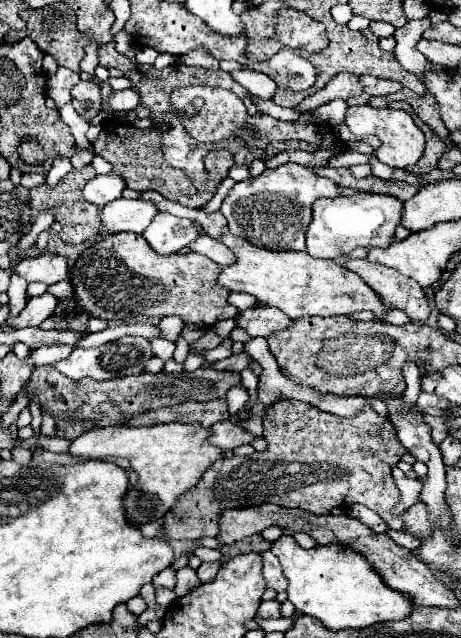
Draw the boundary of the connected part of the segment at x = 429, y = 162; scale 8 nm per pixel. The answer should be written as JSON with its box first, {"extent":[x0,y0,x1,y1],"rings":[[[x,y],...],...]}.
{"extent":[409,116,445,176],"rings":[[[417,116],[413,120],[425,135],[425,152],[415,166],[409,166],[409,172],[413,172],[415,176],[423,176],[423,174],[429,174],[431,170],[437,168],[437,162],[445,150],[441,150],[443,140],[439,136],[435,136],[429,130],[429,126],[426,126]]]}

